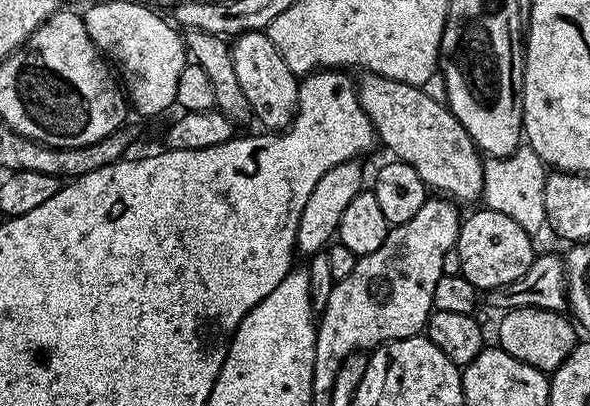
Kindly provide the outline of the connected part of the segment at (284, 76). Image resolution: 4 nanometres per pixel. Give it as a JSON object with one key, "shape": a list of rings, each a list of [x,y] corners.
{"shape":[[[256,30],[246,34],[238,34],[232,39],[231,49],[235,76],[243,88],[243,96],[247,96],[247,104],[254,119],[262,122],[269,132],[280,132],[293,123],[297,114],[298,75],[287,68],[283,56],[279,56],[279,48],[271,44],[268,33]]]}

